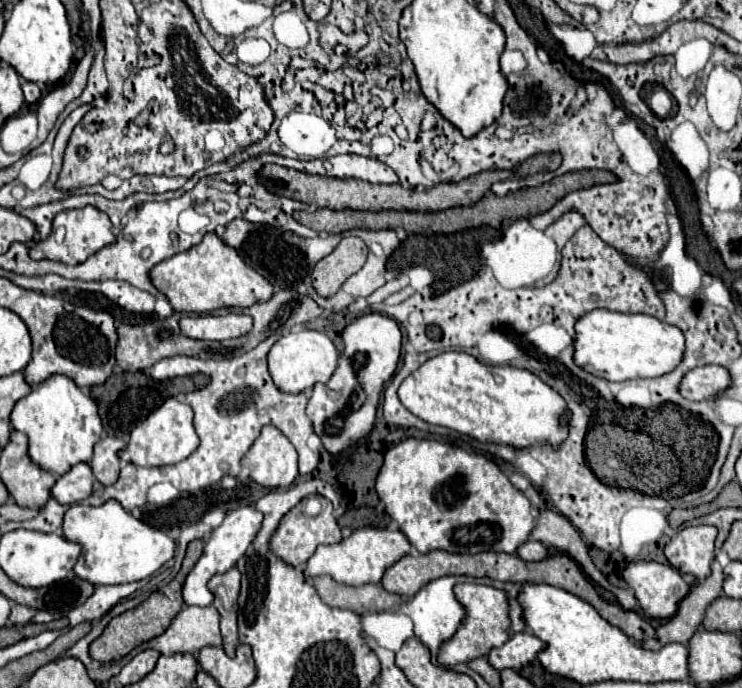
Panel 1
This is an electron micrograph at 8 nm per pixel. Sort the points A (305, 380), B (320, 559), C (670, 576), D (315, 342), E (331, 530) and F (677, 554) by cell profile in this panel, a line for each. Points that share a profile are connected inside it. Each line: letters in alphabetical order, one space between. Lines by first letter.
A D
B
C
E
F

